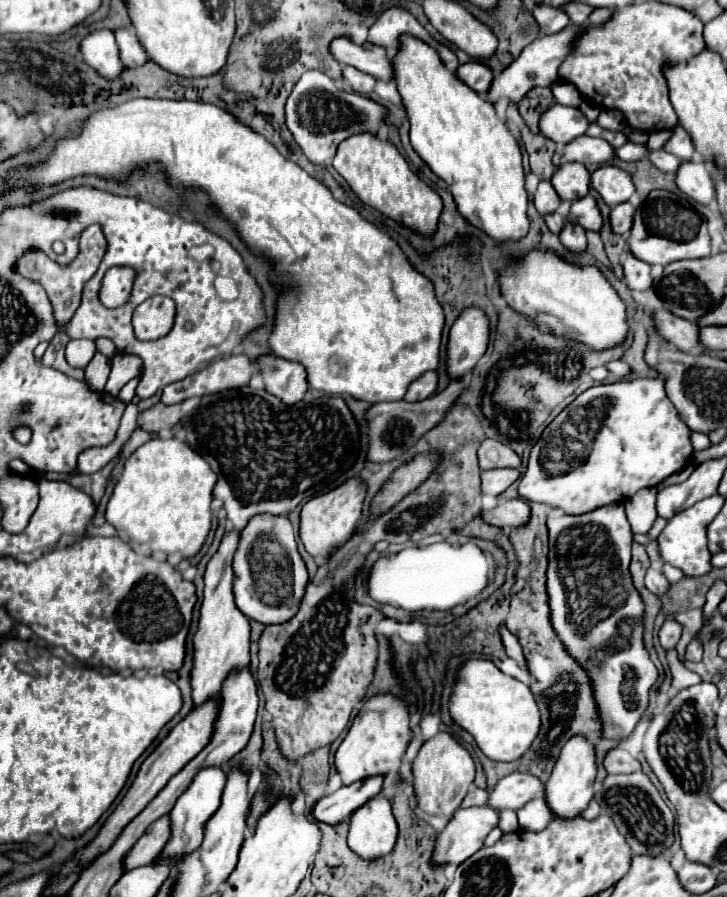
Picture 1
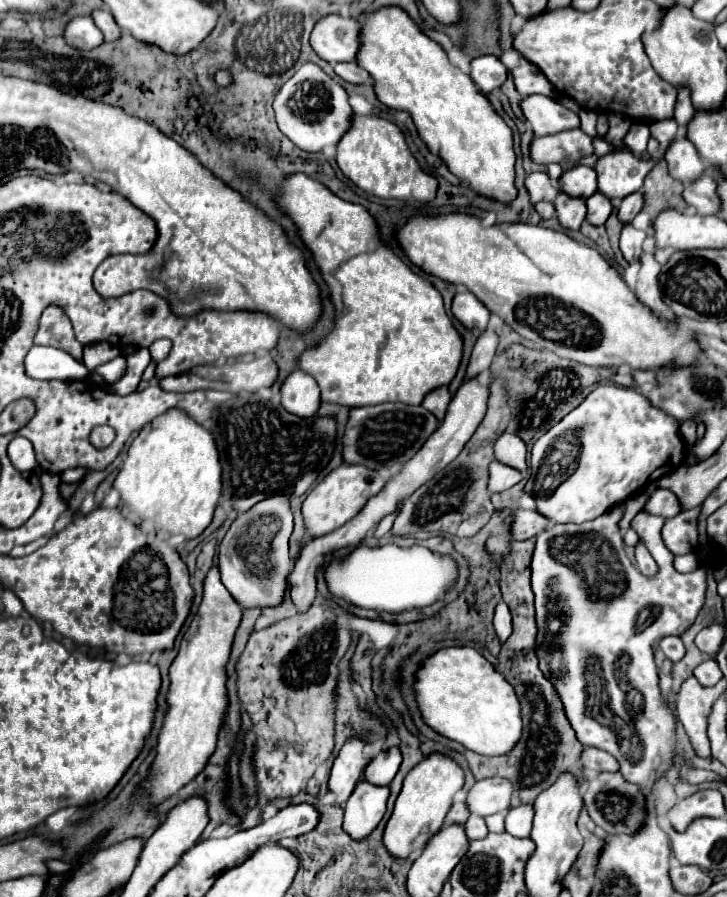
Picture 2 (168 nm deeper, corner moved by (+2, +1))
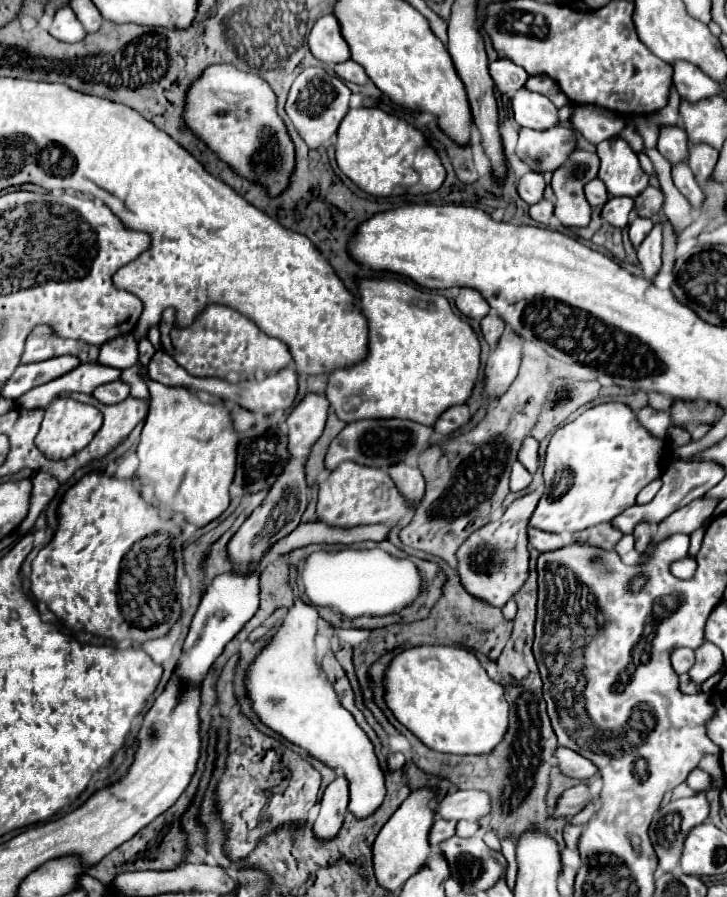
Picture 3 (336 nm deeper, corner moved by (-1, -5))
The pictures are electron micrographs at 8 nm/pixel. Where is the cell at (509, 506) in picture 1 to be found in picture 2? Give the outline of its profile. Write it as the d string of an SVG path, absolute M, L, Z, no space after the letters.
M516 511L514 523L512 523L512 537L516 541L526 541L530 537L536 537L548 527L548 519L542 517L536 511Z

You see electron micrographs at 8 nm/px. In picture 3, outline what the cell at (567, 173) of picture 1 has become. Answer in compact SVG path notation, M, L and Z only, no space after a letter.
M593 179L591 183L587 183L585 195L587 195L587 201L591 203L591 207L603 207L603 203L609 199L607 189L601 179Z

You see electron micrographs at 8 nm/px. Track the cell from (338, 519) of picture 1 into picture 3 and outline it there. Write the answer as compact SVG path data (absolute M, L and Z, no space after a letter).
M341 463L319 483L317 517L329 527L359 527L393 521L399 523L409 513L405 499L399 495L389 473L379 467L363 467L357 463Z

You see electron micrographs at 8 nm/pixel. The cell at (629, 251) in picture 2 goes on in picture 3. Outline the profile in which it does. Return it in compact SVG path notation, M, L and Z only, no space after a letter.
M635 217L629 225L629 241L633 243L633 247L637 249L639 243L643 243L643 239L649 235L653 227L653 221L651 219L641 219L641 217Z

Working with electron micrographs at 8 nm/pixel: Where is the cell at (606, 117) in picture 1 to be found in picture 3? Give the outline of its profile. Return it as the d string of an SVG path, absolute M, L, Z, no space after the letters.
M611 137L599 143L597 155L601 159L599 179L611 197L637 197L649 185L649 175L639 167L639 159L625 139Z

